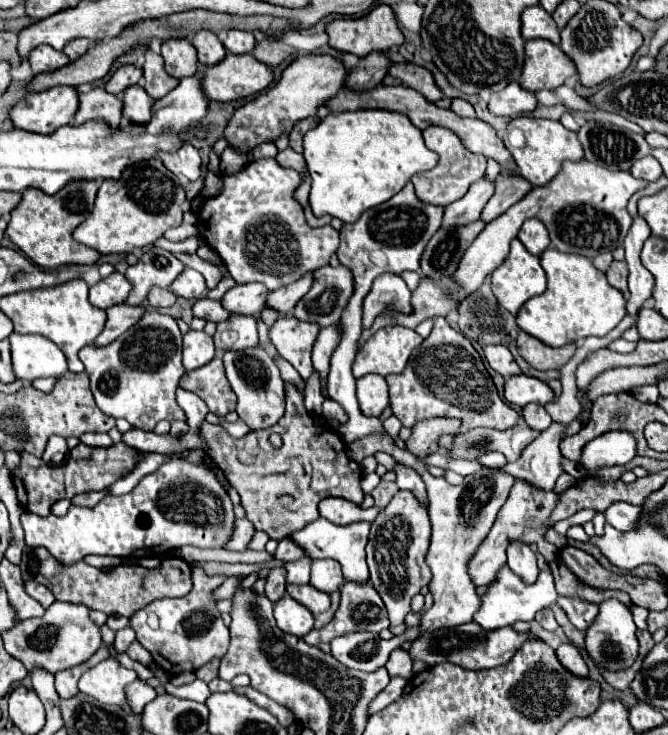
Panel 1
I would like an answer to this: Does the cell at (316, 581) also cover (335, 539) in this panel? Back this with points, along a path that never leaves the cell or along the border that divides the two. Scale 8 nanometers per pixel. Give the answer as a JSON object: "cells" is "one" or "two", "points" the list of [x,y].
{"cells":"two","points":[[311,560],[325,558],[335,559],[342,566],[342,573],[344,574],[344,577],[346,578],[347,582]]}

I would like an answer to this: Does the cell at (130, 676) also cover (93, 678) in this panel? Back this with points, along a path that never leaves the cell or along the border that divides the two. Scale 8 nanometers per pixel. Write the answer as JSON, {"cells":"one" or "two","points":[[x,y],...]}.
{"cells":"one","points":[[112,685]]}

